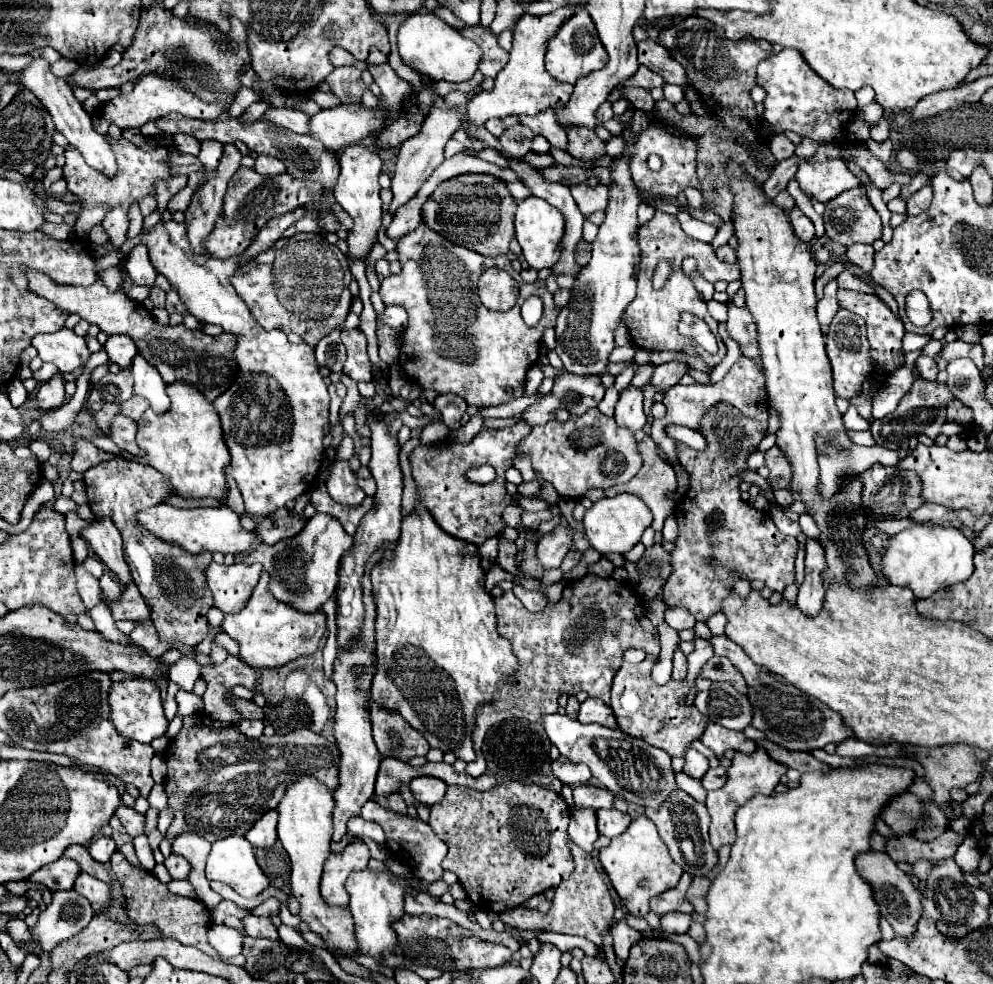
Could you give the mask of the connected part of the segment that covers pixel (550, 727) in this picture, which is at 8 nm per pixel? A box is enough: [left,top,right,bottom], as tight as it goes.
[543,714,675,808]

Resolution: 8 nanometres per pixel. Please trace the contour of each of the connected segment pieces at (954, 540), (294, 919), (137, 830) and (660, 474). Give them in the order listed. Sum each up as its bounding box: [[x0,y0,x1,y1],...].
[[883,526,975,598],[280,902,301,929],[115,804,145,836],[605,438,677,530]]

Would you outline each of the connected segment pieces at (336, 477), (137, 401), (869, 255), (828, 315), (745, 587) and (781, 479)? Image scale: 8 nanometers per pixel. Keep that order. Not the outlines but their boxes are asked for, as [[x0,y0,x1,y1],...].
[[327,462,365,508],[121,398,149,422],[847,244,873,272],[817,279,839,326],[732,576,751,598],[765,446,791,490]]

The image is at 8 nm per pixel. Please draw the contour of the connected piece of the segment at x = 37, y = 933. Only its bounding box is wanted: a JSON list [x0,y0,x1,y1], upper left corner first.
[19,890,93,954]

